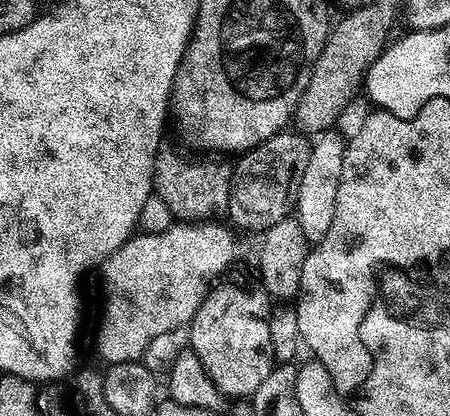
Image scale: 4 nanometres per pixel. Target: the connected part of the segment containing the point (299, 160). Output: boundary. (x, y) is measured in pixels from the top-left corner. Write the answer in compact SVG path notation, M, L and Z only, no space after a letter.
M283 130L256 147L241 153L234 164L234 177L230 183L229 223L235 229L247 228L262 234L267 228L287 219L294 212L294 203L300 190L300 178L310 161L309 135L301 131Z

